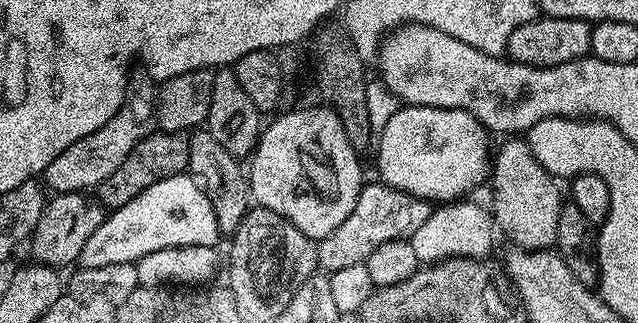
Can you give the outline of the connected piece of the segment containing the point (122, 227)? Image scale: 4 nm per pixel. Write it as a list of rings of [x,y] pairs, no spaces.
[[[184,172],[169,176],[169,180],[157,180],[157,184],[149,184],[141,196],[110,211],[97,232],[85,240],[77,262],[82,268],[136,263],[149,252],[178,246],[215,246],[220,238],[217,216],[213,216],[213,204],[209,204],[207,191],[190,173]]]

